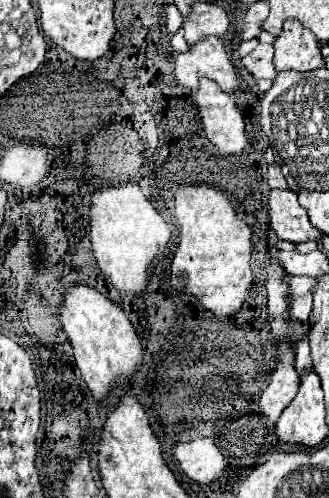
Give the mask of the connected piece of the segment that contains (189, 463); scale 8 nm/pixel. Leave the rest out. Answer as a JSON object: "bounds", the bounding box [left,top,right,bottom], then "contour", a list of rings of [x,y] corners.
{"bounds":[174,436,226,482],"contour":[[[208,436],[176,444],[174,458],[178,460],[182,472],[196,482],[214,482],[226,468],[226,456]]]}

